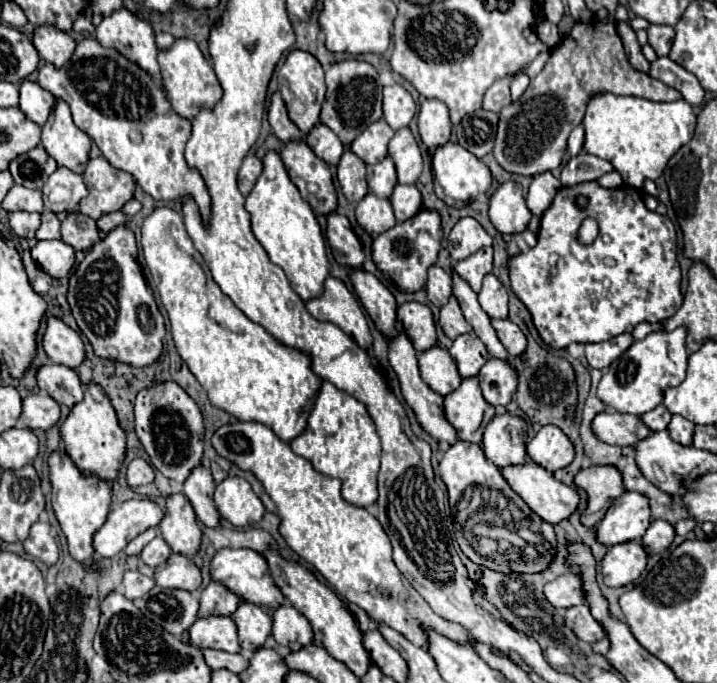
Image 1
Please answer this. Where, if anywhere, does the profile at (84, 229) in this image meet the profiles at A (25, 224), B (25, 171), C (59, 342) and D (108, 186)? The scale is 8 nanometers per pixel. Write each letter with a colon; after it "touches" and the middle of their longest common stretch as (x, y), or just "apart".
A: apart
B: apart
C: apart
D: touches (86, 215)

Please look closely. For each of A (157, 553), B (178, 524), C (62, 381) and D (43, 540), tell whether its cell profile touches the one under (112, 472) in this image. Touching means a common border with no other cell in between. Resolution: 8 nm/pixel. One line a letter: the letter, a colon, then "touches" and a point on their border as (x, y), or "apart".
A: apart
B: apart
C: touches (82, 399)
D: apart

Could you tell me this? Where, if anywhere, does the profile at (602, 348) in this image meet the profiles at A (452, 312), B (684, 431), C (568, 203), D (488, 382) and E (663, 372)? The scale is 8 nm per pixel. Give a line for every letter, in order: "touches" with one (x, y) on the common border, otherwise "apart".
A: apart
B: apart
C: touches (608, 338)
D: apart
E: touches (620, 355)

